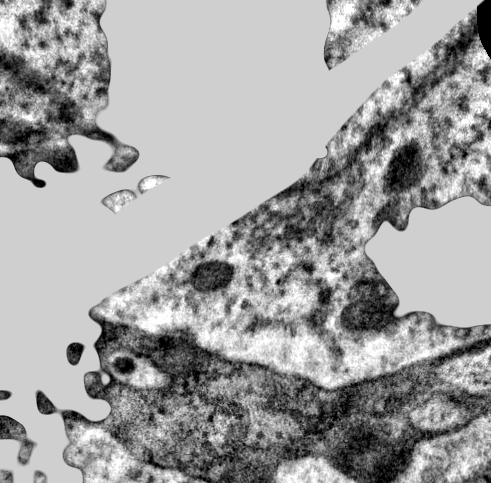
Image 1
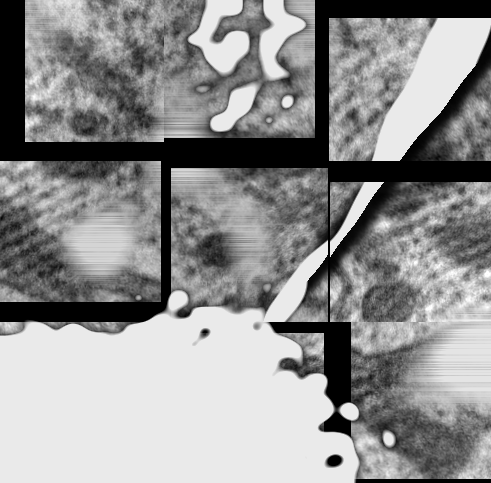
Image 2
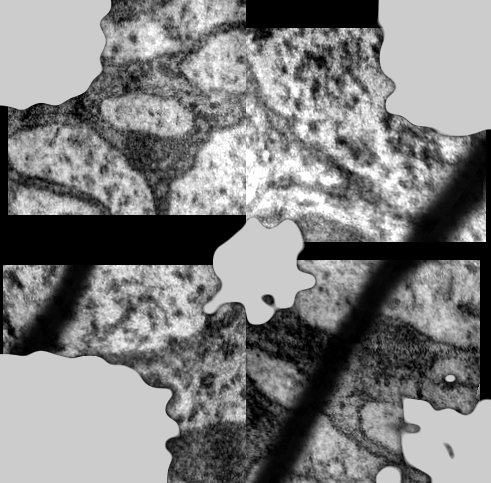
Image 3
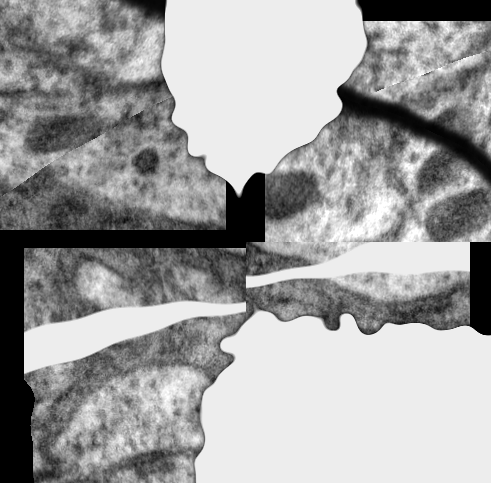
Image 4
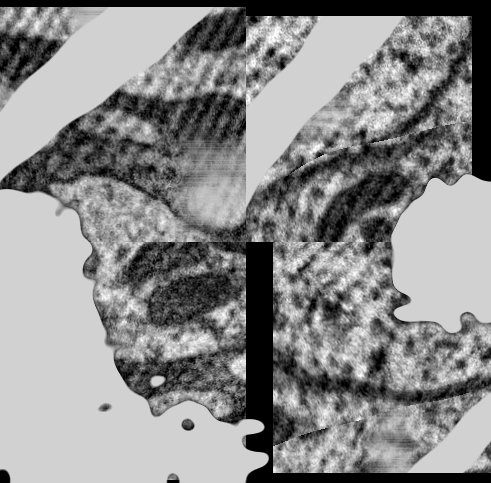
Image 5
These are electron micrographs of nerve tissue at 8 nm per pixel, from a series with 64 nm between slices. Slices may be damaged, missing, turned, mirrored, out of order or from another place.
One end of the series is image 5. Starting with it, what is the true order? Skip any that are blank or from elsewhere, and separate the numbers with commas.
5, 3, 4, 2, 1

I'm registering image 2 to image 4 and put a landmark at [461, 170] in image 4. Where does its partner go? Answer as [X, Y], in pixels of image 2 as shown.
[393, 256]

